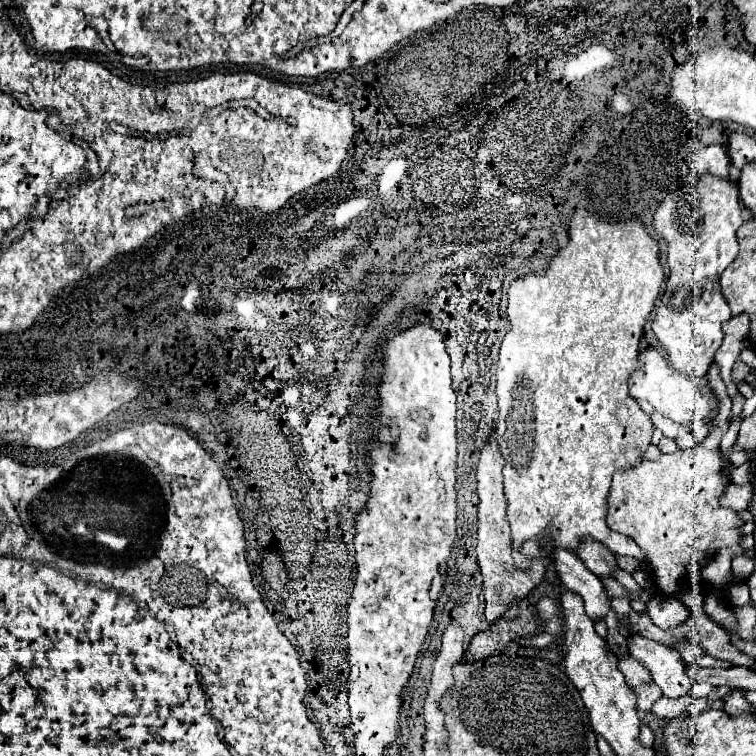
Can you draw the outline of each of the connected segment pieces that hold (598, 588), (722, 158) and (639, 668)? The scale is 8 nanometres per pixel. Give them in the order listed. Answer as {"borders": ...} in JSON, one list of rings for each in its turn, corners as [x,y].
{"borders":[[[[559,550],[559,554],[555,554],[555,566],[559,566],[559,580],[565,590],[583,598],[587,616],[593,622],[605,620],[605,616],[613,610],[611,598],[607,596],[601,580],[595,578],[595,574],[587,570],[587,566],[583,566],[577,554],[571,554],[569,550]]],[[[713,144],[713,146],[707,146],[701,150],[699,154],[699,160],[695,162],[697,170],[703,174],[703,172],[709,172],[709,174],[717,174],[717,176],[723,176],[723,178],[729,178],[729,156],[727,156],[727,150],[719,144]]],[[[625,658],[625,660],[621,660],[621,662],[619,662],[619,670],[625,674],[625,680],[627,680],[627,684],[629,684],[631,688],[635,688],[635,686],[639,686],[639,684],[649,684],[649,682],[653,682],[651,672],[649,672],[643,664],[639,664],[635,658]]]]}

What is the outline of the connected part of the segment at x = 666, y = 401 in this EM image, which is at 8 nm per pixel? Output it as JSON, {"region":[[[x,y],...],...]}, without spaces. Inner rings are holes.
{"region":[[[647,348],[639,354],[643,366],[631,374],[629,378],[629,394],[635,400],[645,400],[649,402],[659,414],[663,414],[665,418],[681,424],[681,426],[691,426],[691,422],[695,418],[707,418],[711,416],[711,402],[709,402],[709,394],[705,392],[703,384],[699,378],[695,376],[687,376],[687,374],[679,374],[661,352],[657,352],[655,348]]]}

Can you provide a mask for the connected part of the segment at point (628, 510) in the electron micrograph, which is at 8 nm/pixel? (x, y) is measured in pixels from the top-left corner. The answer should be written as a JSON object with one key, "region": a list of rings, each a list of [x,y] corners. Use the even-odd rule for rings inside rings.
{"region":[[[715,366],[709,368],[709,384],[713,386],[719,398],[719,414],[713,420],[713,436],[693,450],[663,454],[655,462],[643,460],[629,472],[615,474],[609,492],[607,524],[615,532],[625,534],[639,544],[639,548],[647,556],[653,584],[665,596],[679,596],[687,592],[683,586],[685,568],[697,556],[701,556],[701,568],[715,562],[723,550],[729,550],[731,558],[739,554],[751,560],[755,558],[753,548],[747,550],[741,546],[743,534],[739,532],[739,528],[743,526],[743,520],[739,518],[739,512],[721,506],[721,496],[729,486],[729,478],[721,474],[723,468],[717,452],[719,442],[727,432],[727,420],[731,416],[731,398],[719,376],[719,368]]]}

